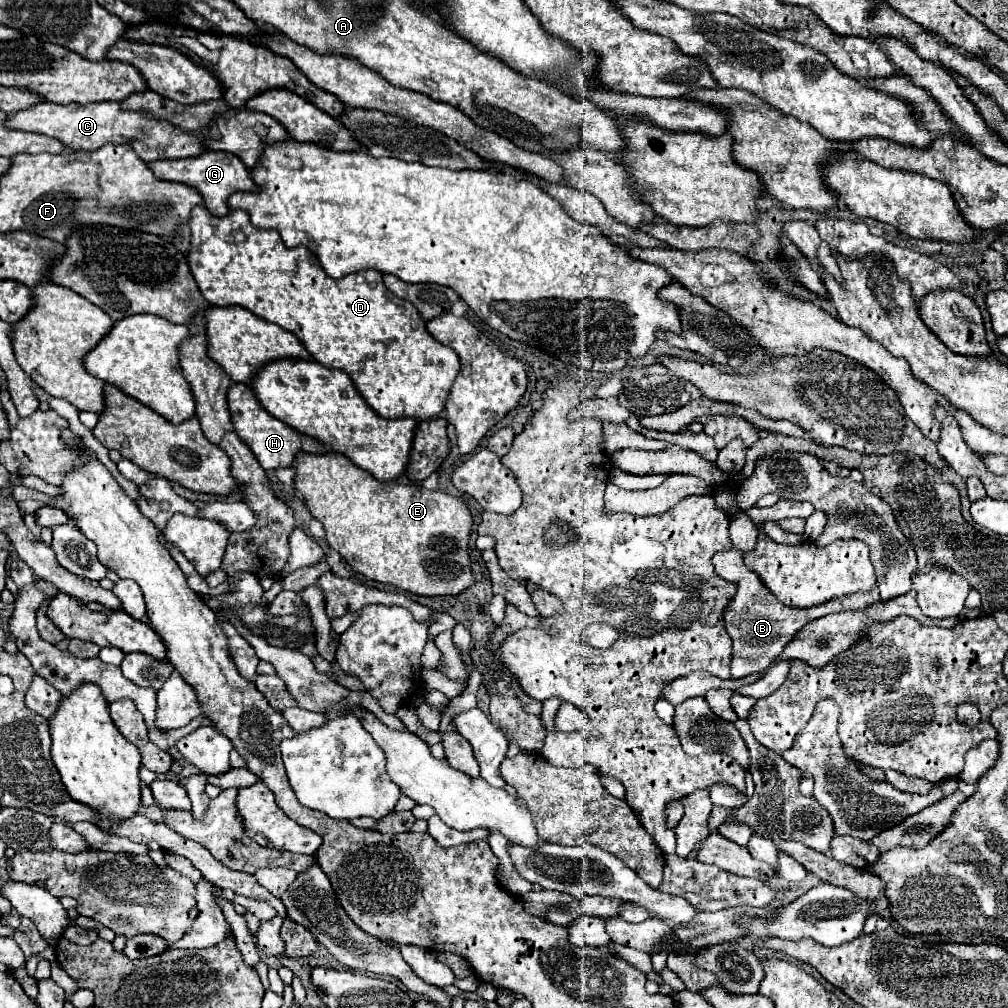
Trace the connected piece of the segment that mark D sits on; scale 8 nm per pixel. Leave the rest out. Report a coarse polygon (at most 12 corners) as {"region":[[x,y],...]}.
{"region":[[234,209],[188,265],[346,371],[380,417],[440,415],[460,371],[380,271],[332,279]]}

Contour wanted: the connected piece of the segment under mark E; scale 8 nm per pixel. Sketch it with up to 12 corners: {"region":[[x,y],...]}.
{"region":[[298,453],[294,485],[356,573],[474,585],[458,497]]}

